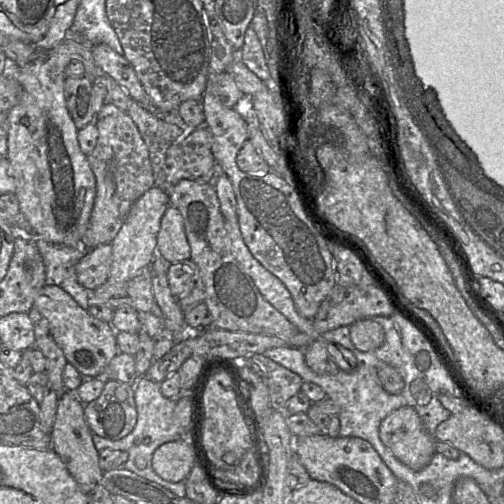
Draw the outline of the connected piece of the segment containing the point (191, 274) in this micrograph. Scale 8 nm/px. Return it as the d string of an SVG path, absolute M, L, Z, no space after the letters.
M191 259L170 263L167 279L170 291L175 298L186 296L194 288L204 289L199 269Z

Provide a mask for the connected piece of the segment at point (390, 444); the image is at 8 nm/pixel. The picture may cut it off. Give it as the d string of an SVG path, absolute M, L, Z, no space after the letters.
M402 406L387 415L380 423L379 438L401 463L414 471L425 468L436 452L436 438L428 433L412 406Z

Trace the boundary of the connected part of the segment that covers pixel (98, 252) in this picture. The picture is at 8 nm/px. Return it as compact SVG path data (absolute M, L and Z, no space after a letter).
M111 243L88 250L75 266L78 283L89 292L94 291L108 279L111 263Z

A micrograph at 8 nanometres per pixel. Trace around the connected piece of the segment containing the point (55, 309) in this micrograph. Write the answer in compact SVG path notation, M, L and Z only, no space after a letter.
M44 285L37 294L33 307L47 320L49 331L68 363L85 379L101 378L105 367L119 352L115 339L116 331L111 324L90 315L66 291L56 285Z

